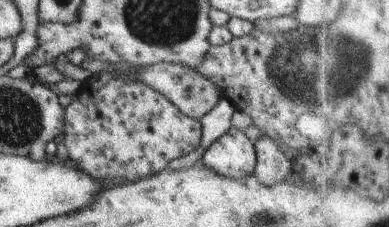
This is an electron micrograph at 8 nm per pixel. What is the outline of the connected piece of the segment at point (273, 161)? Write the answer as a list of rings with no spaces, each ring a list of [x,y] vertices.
[[[261,133],[253,145],[257,161],[252,173],[257,183],[269,187],[289,178],[292,163],[276,145],[275,140]]]

